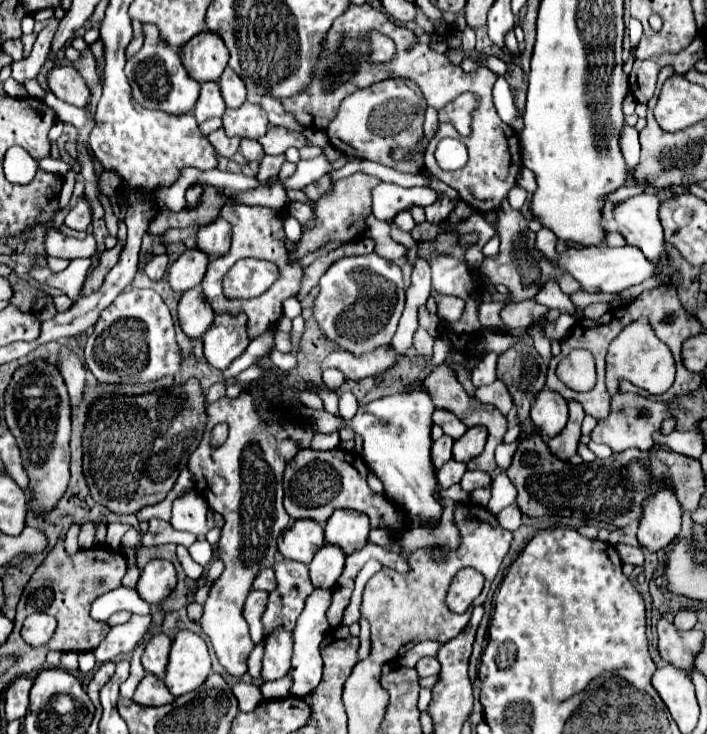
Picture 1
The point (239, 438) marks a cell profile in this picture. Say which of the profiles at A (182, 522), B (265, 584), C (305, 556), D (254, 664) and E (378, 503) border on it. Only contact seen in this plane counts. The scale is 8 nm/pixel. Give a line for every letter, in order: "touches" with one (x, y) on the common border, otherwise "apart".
A: touches (204, 497)
B: touches (257, 574)
C: touches (281, 534)
D: touches (247, 659)
E: touches (283, 483)

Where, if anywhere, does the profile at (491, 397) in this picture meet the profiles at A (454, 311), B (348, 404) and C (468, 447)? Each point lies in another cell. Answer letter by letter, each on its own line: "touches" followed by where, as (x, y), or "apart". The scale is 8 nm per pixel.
A: apart
B: apart
C: apart

